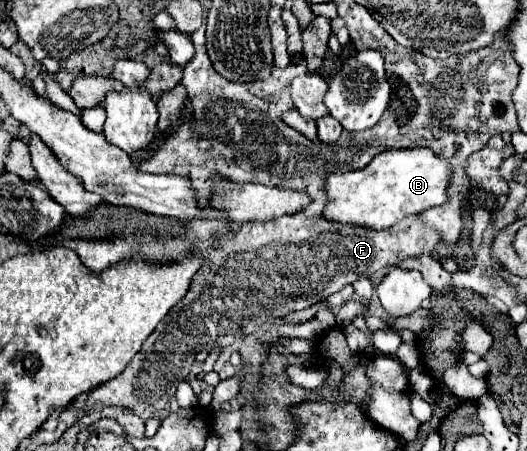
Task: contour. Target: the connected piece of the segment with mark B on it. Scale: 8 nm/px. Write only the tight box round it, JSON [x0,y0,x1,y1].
[325,148,453,230]

